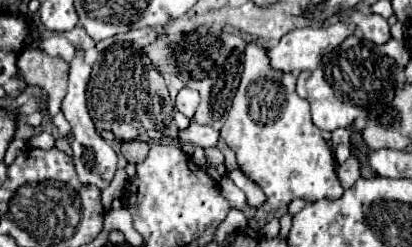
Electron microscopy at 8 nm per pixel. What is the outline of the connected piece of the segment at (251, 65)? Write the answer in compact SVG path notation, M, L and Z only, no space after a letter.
M247 43L243 59L243 75L239 89L233 97L233 105L225 125L221 127L221 139L235 151L241 171L255 181L267 195L263 205L265 211L275 211L283 205L289 205L293 199L303 197L307 201L317 201L323 197L337 199L343 195L343 187L335 173L335 157L327 141L321 137L321 131L313 125L309 115L309 103L295 93L295 75L277 71L269 65L267 49L257 43Z

